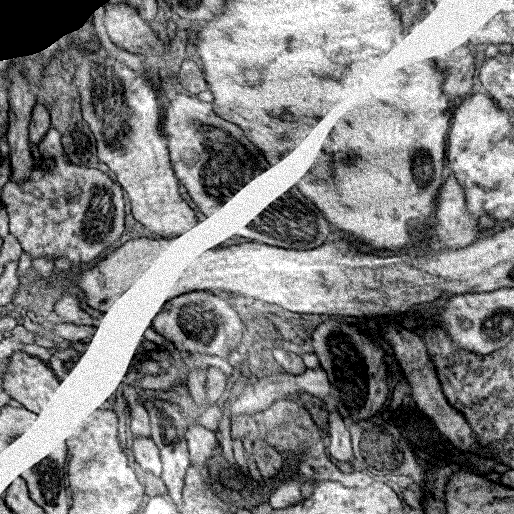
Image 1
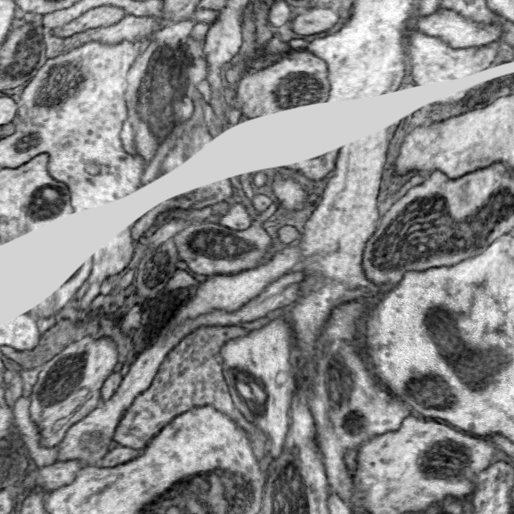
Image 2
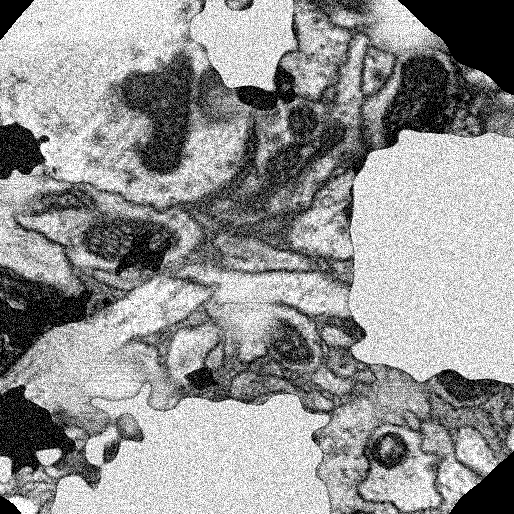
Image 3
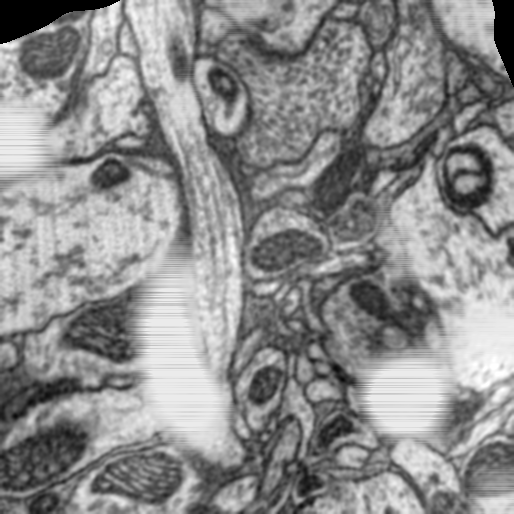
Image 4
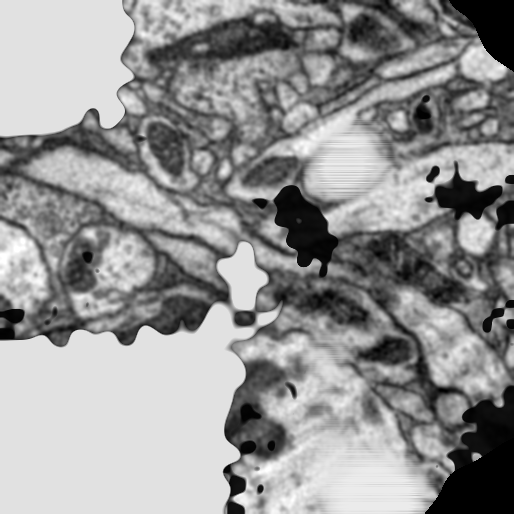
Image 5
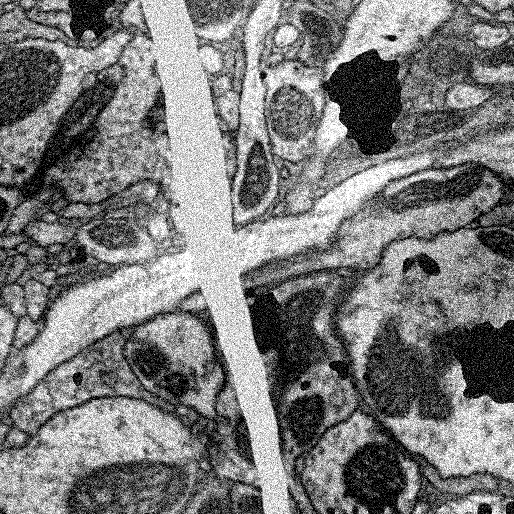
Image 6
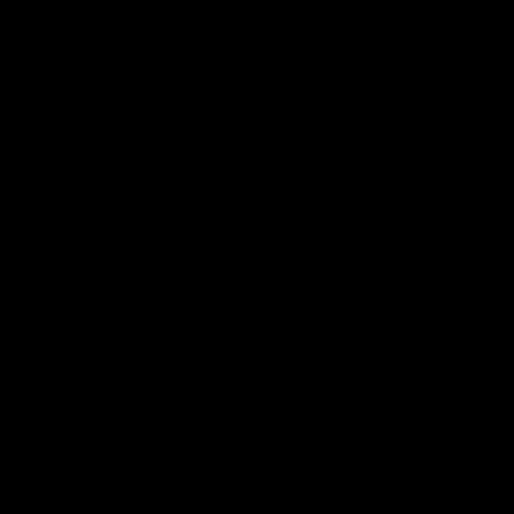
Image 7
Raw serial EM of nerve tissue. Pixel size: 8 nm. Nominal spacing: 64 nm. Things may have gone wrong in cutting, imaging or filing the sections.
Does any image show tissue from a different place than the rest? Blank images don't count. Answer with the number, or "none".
none

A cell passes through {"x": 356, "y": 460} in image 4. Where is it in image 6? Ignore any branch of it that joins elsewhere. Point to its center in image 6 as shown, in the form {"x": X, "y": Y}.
{"x": 8, "y": 115}

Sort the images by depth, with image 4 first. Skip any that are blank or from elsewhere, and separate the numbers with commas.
4, 1, 2, 3, 5, 6

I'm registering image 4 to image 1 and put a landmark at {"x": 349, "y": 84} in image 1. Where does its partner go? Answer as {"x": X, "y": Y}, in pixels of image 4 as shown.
{"x": 28, "y": 230}

